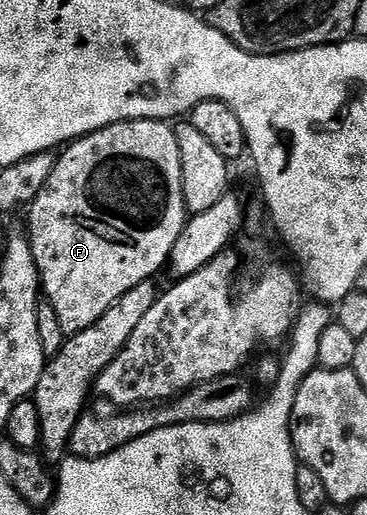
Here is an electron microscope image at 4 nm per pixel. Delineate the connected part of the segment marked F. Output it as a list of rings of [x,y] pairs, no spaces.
[[[125,120],[101,128],[73,141],[61,155],[55,159],[52,174],[48,177],[48,182],[44,182],[44,190],[40,190],[38,197],[31,200],[28,205],[30,211],[28,239],[38,267],[38,277],[42,280],[41,295],[45,303],[50,304],[52,310],[56,310],[56,318],[60,318],[60,326],[64,326],[66,335],[75,336],[80,330],[92,326],[92,322],[96,322],[96,318],[100,318],[104,310],[108,310],[117,300],[124,298],[124,294],[128,294],[132,286],[140,286],[140,282],[155,279],[159,275],[157,272],[167,267],[172,246],[176,246],[180,230],[184,230],[188,213],[184,202],[184,186],[180,182],[180,146],[176,142],[174,128],[165,120]]]

